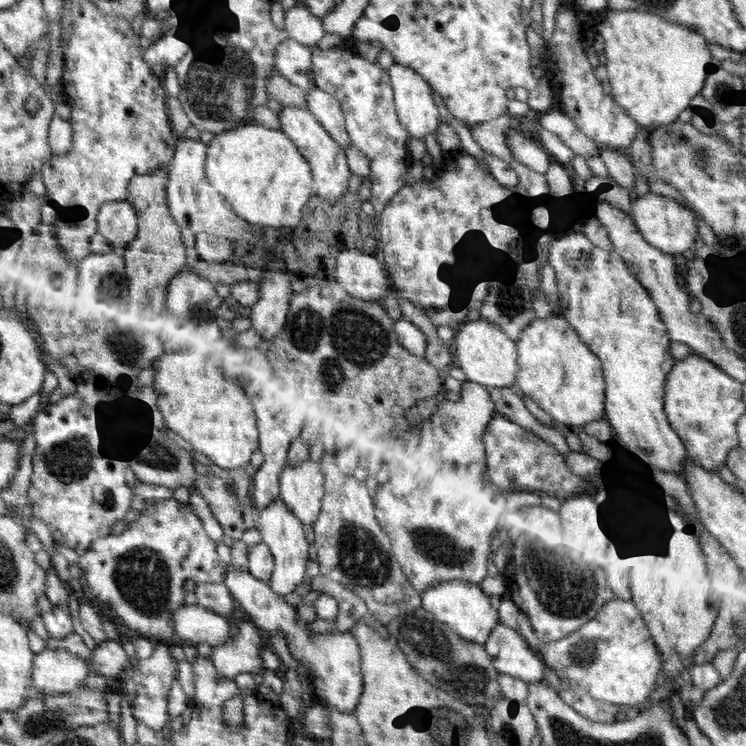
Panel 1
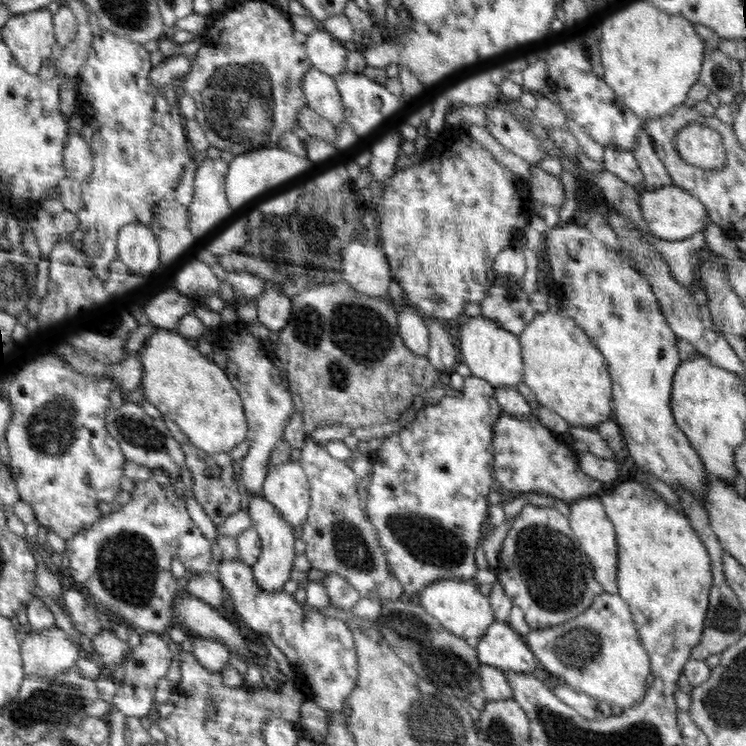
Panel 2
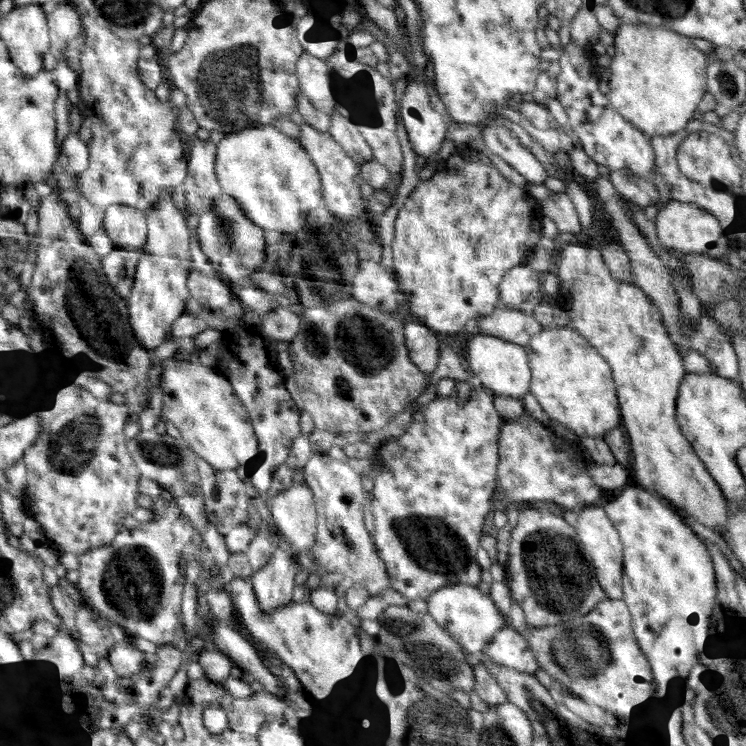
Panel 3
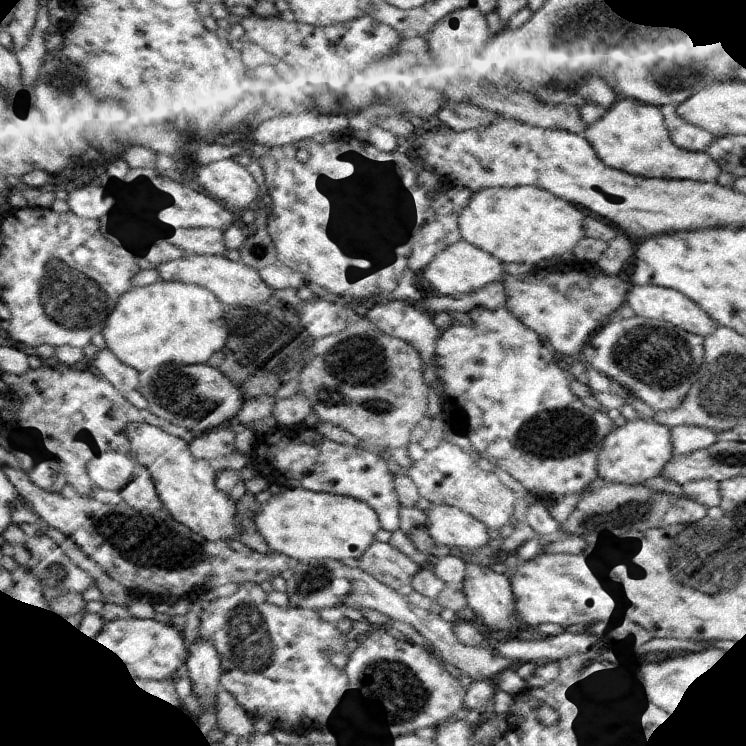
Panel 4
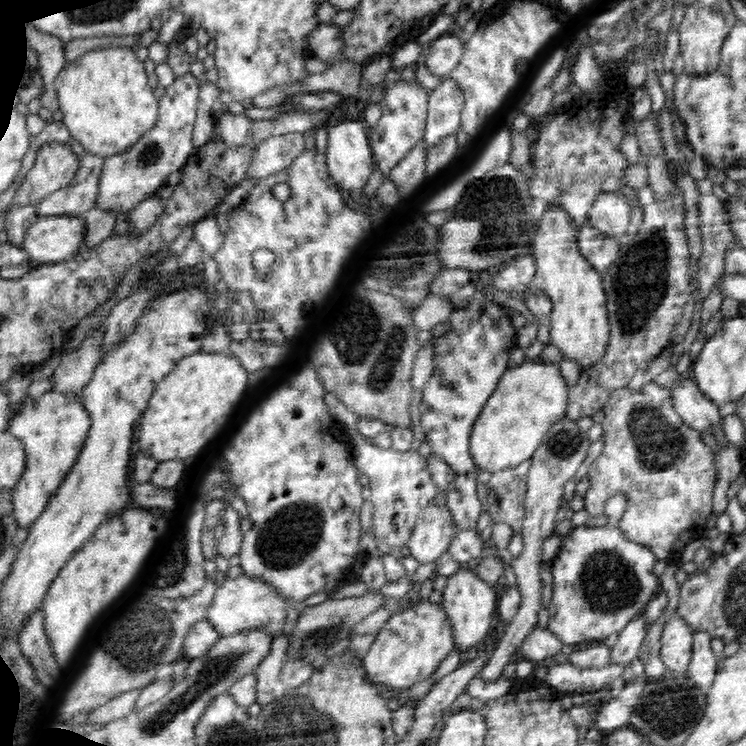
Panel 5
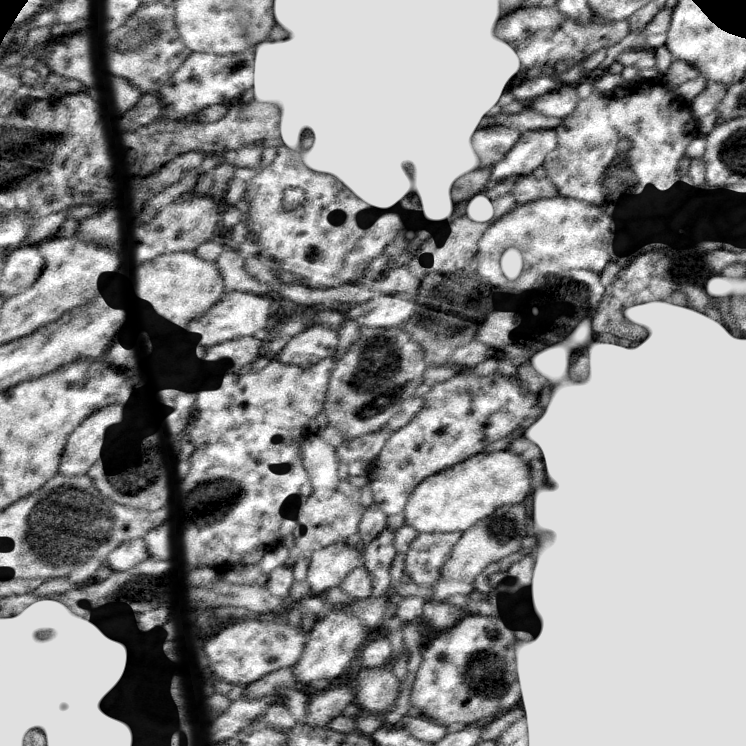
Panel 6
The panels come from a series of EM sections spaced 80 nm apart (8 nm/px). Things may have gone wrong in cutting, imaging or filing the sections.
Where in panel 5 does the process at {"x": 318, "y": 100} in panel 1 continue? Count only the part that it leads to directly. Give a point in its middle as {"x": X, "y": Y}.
{"x": 407, "y": 177}

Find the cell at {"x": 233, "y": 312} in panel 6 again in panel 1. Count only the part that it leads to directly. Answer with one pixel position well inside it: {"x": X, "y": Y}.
{"x": 486, "y": 356}

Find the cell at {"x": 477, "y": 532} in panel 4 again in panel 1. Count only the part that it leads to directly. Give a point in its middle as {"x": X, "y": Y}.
{"x": 302, "y": 487}

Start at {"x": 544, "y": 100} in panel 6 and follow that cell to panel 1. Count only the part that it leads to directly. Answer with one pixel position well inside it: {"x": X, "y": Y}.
{"x": 307, "y": 29}

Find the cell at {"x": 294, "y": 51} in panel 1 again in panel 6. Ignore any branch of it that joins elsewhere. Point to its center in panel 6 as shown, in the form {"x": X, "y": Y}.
{"x": 529, "y": 153}

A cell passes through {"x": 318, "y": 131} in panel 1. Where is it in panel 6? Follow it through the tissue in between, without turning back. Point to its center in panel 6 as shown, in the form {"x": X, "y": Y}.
{"x": 454, "y": 247}

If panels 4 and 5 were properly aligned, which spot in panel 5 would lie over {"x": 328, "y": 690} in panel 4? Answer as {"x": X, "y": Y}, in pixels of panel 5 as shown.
{"x": 646, "y": 531}

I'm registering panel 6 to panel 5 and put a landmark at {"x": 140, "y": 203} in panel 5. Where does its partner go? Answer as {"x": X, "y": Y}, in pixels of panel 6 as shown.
{"x": 206, "y": 102}

